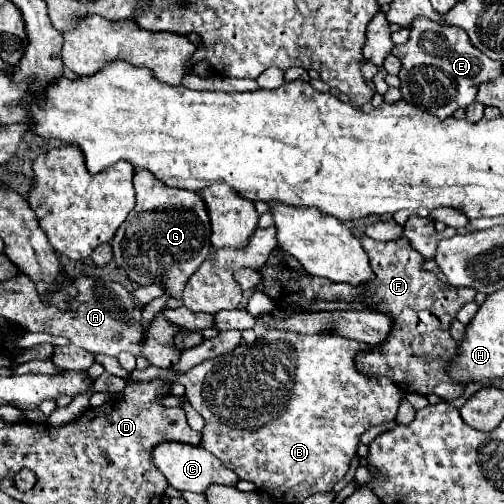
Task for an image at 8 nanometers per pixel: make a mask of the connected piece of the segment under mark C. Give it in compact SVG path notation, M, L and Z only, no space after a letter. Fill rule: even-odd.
M164 442L160 446L156 446L156 450L152 452L152 460L156 462L158 470L168 478L168 484L176 490L186 490L186 492L198 492L204 494L208 490L208 486L212 484L222 484L222 486L234 486L240 478L222 466L222 462L210 454L208 450L200 448L200 446L190 446L190 444L180 444L180 442Z

